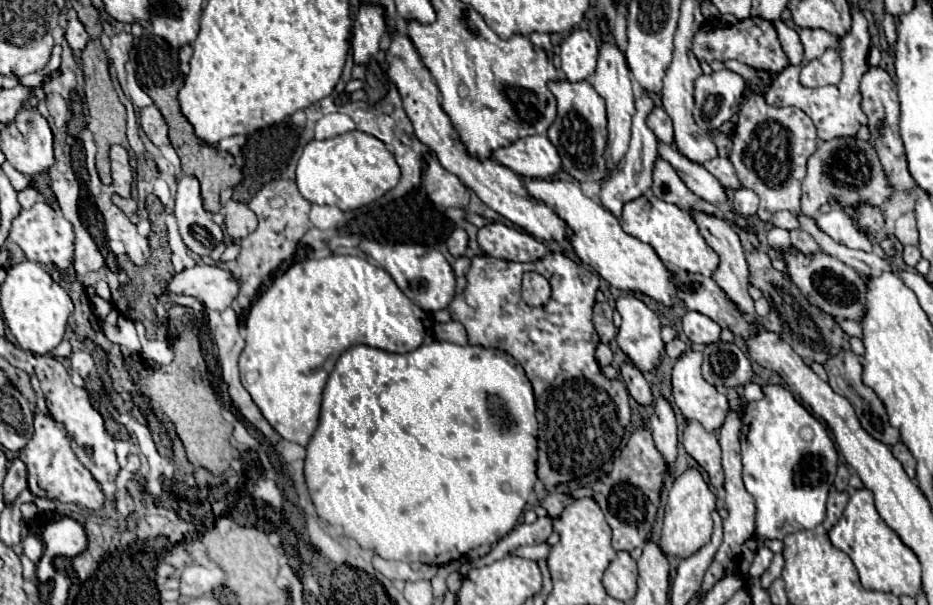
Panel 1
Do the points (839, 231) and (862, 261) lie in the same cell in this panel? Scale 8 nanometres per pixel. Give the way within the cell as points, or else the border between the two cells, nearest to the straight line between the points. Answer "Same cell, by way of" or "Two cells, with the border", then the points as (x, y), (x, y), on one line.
Two cells, with the border (815, 219), (818, 229), (821, 229), (821, 232), (827, 234), (837, 244), (865, 252), (872, 252), (876, 249)

